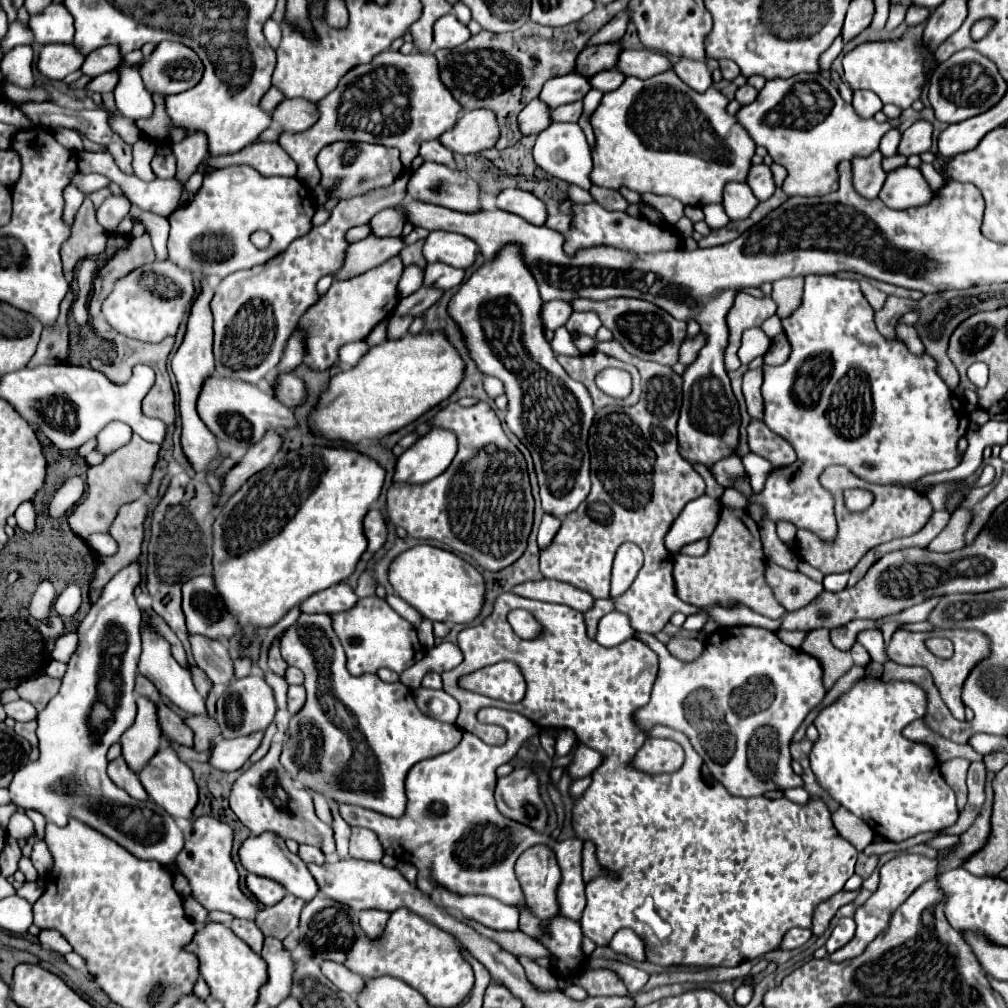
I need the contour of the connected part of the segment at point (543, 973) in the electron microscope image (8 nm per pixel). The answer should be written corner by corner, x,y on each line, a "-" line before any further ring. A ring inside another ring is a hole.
520,955
518,961
520,961
522,967
526,969
526,975
528,975
530,983
532,983
534,987
538,987
538,989
542,989
542,991
546,991
546,989
548,989
548,991
550,991
550,989
556,989
556,977
554,977
552,971
542,969
534,959
524,957
524,955

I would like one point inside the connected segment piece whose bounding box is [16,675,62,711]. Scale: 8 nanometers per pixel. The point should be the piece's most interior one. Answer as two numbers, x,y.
39,691

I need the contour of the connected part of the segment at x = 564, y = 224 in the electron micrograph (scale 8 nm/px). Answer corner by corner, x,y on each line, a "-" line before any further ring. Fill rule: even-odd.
564,213
550,215
550,217
548,217
548,221
546,221
546,225
554,227
554,231
560,231
560,233
568,233
570,223
572,223
572,217
570,217
570,215
564,215

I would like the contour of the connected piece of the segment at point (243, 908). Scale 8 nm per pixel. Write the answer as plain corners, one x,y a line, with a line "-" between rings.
198,817
192,821
192,827
184,831
184,837
184,851
178,855
176,865
190,881
192,897
208,911
224,911
238,919
254,921
256,913
260,911
260,905
258,901
246,897
240,889
238,869
232,861
232,827
214,817

